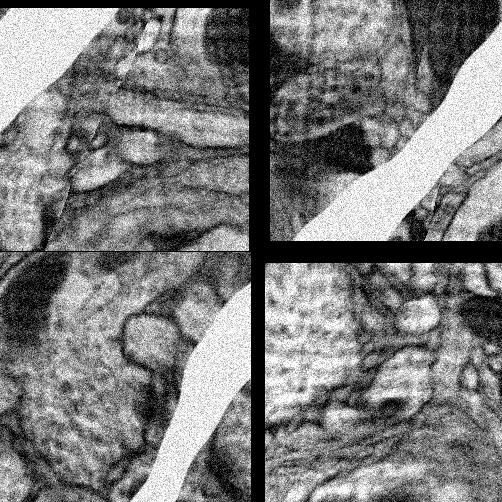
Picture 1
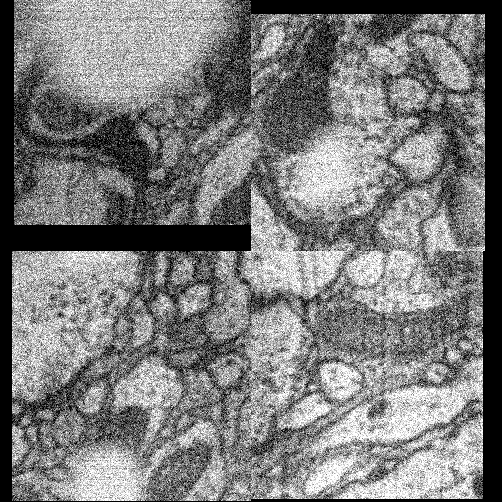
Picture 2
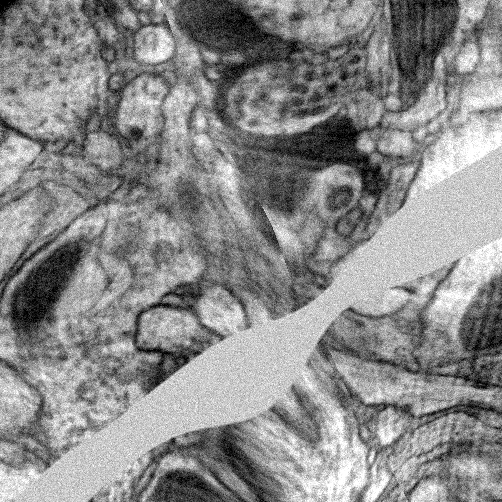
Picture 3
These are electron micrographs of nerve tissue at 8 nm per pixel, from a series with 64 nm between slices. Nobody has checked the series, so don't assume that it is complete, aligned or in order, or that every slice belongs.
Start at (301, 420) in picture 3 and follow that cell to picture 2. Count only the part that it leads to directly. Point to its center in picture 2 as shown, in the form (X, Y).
(450, 69)

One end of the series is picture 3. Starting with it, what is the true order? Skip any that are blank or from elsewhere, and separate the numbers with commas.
3, 1, 2

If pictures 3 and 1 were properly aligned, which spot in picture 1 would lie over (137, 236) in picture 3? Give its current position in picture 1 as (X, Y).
(401, 500)

